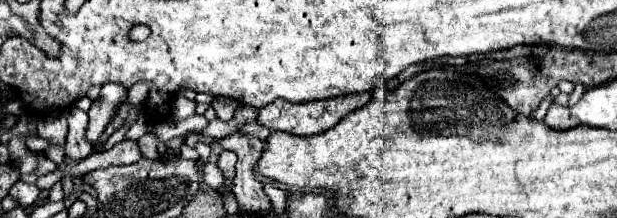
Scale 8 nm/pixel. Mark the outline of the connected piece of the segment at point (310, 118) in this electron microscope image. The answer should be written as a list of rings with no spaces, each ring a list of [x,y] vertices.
[[[353,93],[349,97],[333,97],[333,99],[325,99],[325,101],[309,101],[309,103],[297,103],[297,105],[277,99],[259,111],[257,123],[265,125],[271,131],[283,131],[283,133],[291,133],[291,135],[317,135],[317,133],[323,133],[323,131],[331,129],[333,125],[337,125],[351,111],[361,109],[369,99],[371,99],[371,93]]]

